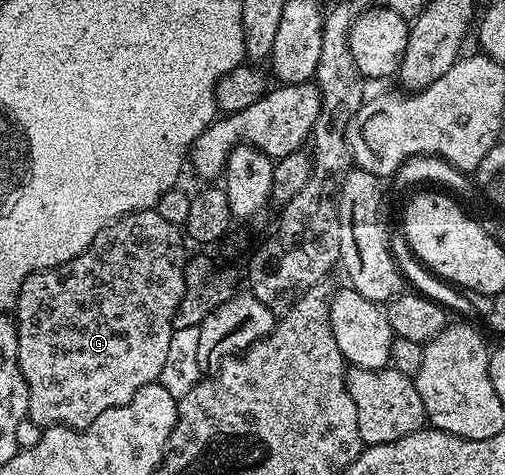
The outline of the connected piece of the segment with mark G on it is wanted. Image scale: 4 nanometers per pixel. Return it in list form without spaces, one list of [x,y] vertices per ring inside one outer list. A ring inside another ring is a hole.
[[[157,209],[134,211],[130,215],[120,217],[100,233],[96,233],[92,245],[88,245],[88,249],[72,257],[72,261],[62,263],[59,267],[47,267],[44,271],[33,271],[27,277],[18,294],[16,322],[18,325],[18,364],[20,373],[28,385],[29,422],[34,422],[38,429],[52,426],[81,429],[92,425],[92,421],[96,421],[100,413],[108,413],[108,409],[128,405],[128,401],[132,401],[132,397],[136,397],[136,393],[144,389],[144,385],[158,382],[160,369],[164,369],[164,360],[168,353],[168,341],[172,341],[172,333],[176,329],[174,315],[186,294],[184,273],[188,252],[182,244],[182,239],[184,240],[184,235],[179,224],[164,221],[164,217],[160,217]]]

